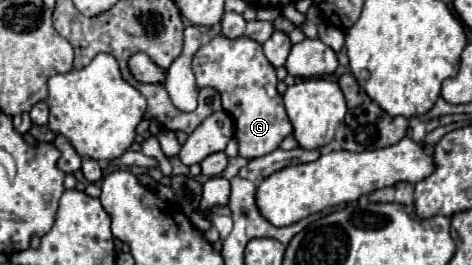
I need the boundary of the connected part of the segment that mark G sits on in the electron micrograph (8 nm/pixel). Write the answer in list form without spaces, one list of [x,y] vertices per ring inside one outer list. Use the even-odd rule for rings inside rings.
[[[223,35],[213,37],[195,53],[193,73],[199,89],[211,87],[221,93],[223,109],[235,121],[235,137],[239,141],[241,157],[253,159],[257,155],[267,155],[277,149],[287,135],[291,135],[293,127],[283,109],[283,99],[277,93],[275,67],[265,59],[263,47],[253,43],[253,39],[225,39]]]

